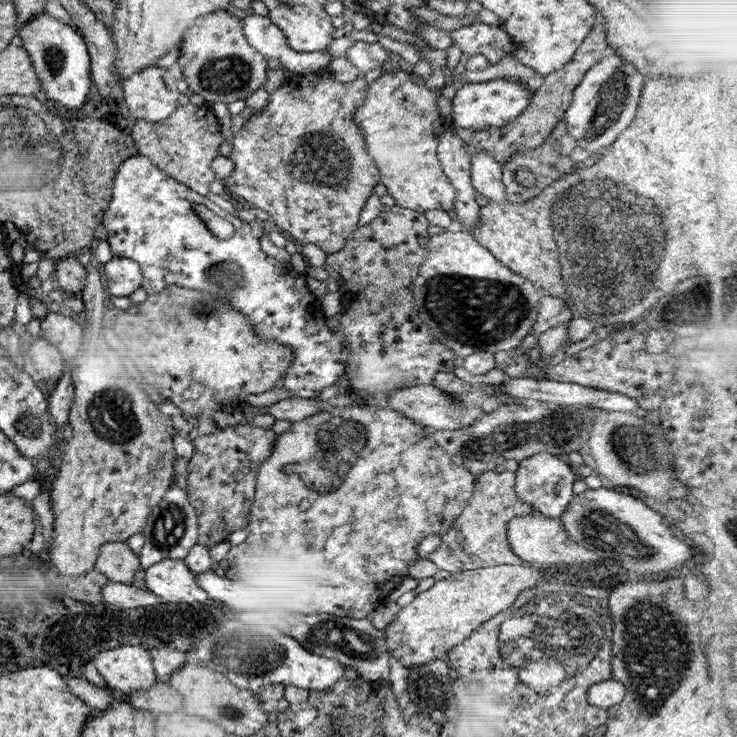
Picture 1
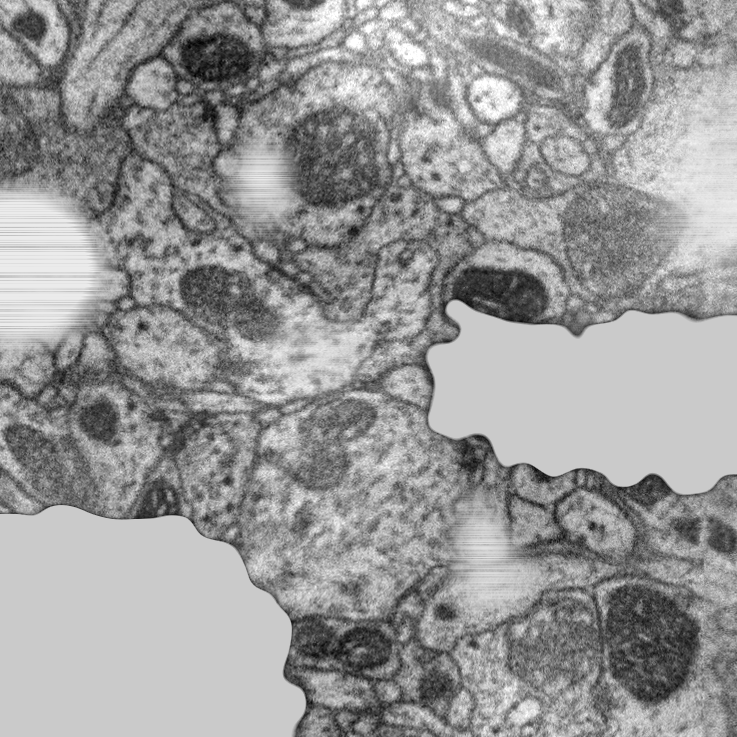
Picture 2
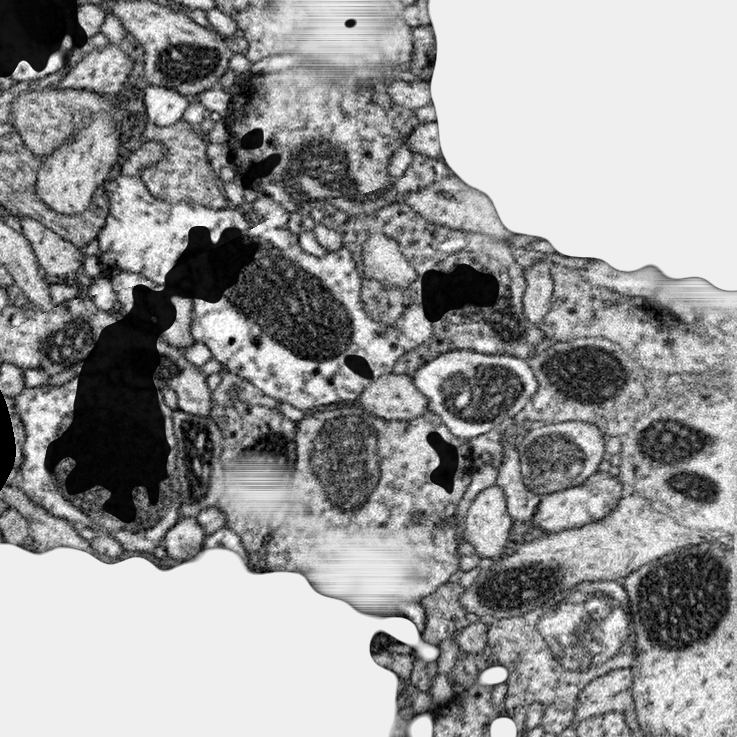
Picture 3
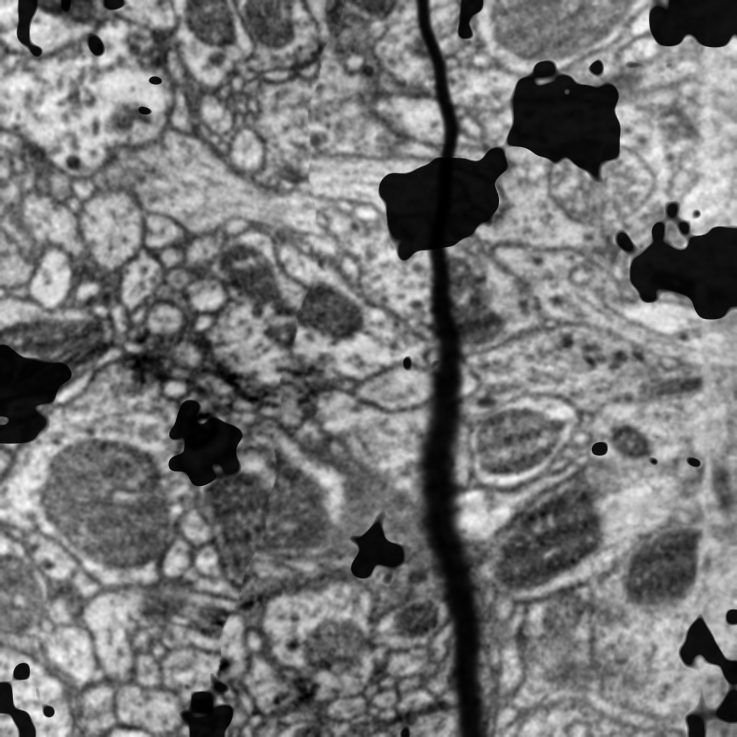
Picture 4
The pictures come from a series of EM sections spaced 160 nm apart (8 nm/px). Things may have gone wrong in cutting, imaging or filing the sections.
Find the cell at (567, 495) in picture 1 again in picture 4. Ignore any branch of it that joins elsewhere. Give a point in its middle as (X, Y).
(516, 439)

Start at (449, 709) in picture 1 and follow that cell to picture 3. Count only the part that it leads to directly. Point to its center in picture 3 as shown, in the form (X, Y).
(444, 616)

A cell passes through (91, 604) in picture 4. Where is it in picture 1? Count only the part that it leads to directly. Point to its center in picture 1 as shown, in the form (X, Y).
(121, 735)

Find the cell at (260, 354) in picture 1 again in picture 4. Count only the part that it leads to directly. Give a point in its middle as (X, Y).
(162, 318)

